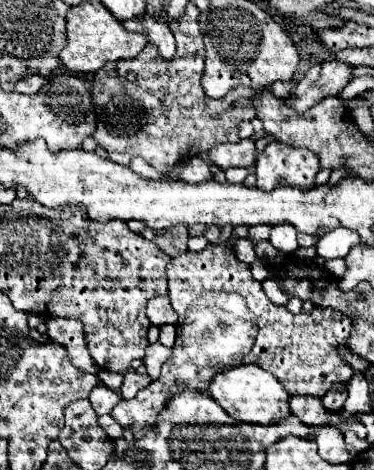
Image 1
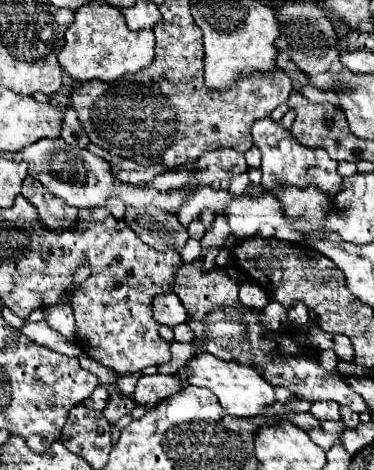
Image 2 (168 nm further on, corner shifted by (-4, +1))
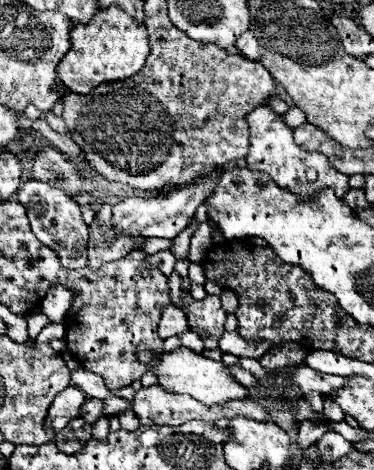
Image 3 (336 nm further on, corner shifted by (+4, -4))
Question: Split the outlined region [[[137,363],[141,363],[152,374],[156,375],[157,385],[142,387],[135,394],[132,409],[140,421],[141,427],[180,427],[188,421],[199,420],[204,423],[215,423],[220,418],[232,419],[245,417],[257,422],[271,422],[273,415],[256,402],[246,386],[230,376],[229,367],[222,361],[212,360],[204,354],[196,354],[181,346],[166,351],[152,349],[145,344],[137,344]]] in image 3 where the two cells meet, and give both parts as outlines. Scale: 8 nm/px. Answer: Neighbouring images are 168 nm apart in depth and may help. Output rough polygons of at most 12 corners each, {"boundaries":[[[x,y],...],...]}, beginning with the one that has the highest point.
{"boundaries":[[[137,344],[163,391],[201,404],[251,395],[229,367],[185,346]],[[142,387],[132,409],[141,427],[180,427],[273,415],[250,395],[224,404],[201,404],[189,394]]]}

